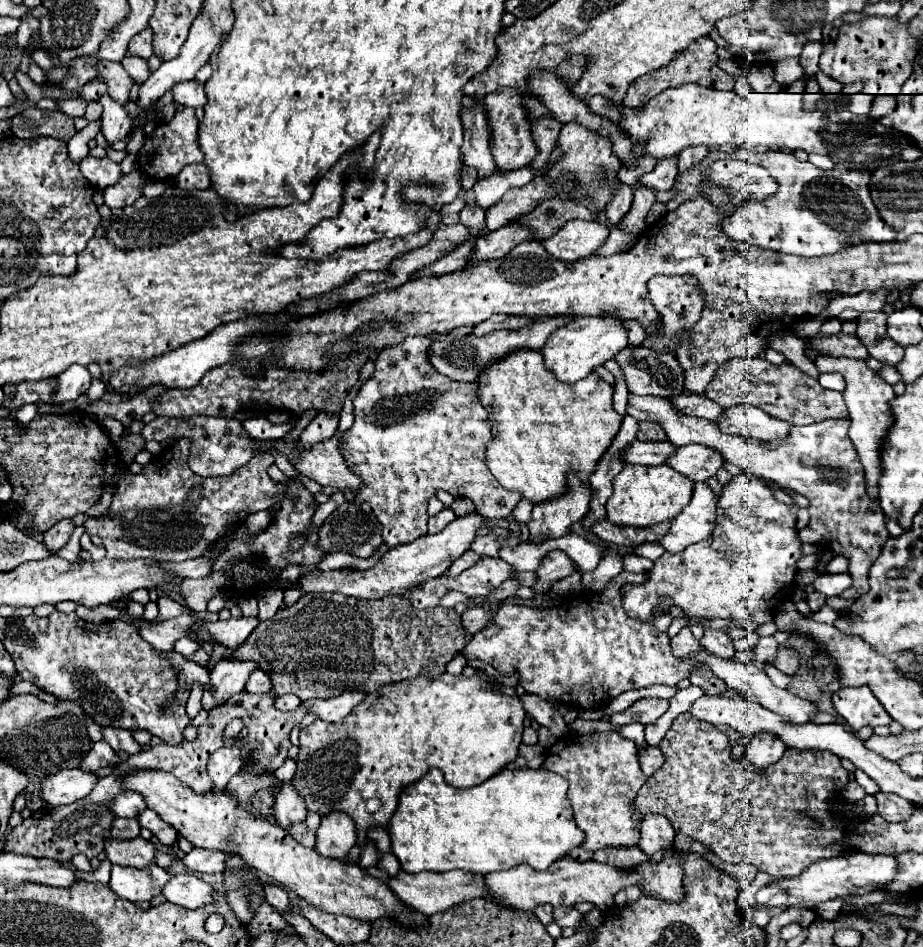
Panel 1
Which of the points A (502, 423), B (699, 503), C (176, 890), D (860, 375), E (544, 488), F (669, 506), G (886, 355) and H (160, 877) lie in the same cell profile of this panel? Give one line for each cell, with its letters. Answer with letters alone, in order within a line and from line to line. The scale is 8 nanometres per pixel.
A E
B
C
D
F
G
H

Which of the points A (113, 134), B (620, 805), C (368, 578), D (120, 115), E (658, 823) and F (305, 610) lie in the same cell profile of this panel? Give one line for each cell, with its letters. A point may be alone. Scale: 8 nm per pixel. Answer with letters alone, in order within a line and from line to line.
A D
B
C
E
F

